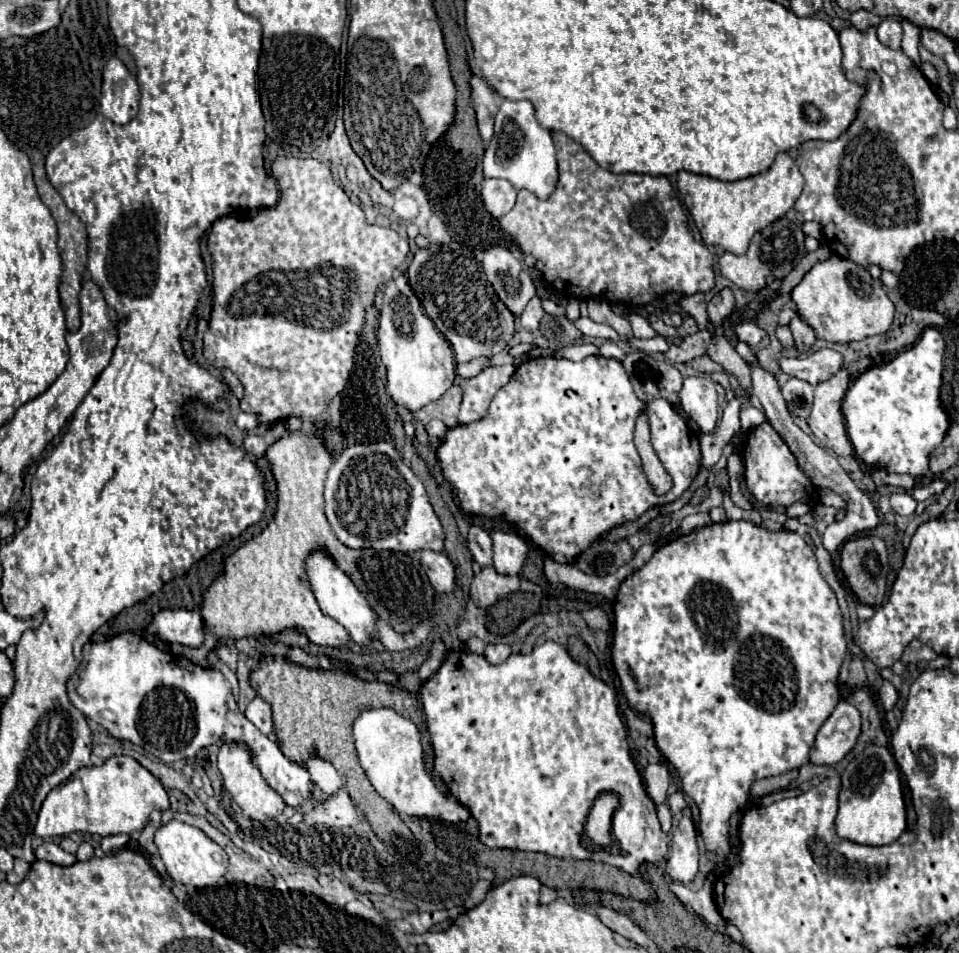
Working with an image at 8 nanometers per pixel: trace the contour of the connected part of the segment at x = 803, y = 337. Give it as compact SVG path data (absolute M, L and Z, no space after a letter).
M796 313L796 315L792 317L792 321L790 321L790 331L792 331L792 335L794 335L796 349L798 349L800 353L810 351L812 343L816 341L816 335L814 335L814 329L812 329L808 323L804 323L798 313Z

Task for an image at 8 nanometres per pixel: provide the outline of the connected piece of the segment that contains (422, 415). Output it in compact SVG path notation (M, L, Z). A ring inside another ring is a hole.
M454 383L448 393L444 397L440 397L438 401L426 405L424 409L412 413L416 417L416 439L422 445L430 443L430 435L426 431L426 425L432 419L442 419L446 427L456 427L458 425L458 413L460 413L460 401L462 401L462 387L460 383Z

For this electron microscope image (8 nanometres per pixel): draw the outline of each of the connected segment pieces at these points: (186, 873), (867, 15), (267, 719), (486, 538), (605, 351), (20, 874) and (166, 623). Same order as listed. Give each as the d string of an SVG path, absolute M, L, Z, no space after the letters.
M168 821L156 829L154 843L158 847L158 853L166 865L168 875L182 885L194 885L194 887L210 887L216 885L220 877L226 873L228 855L220 845L216 845L212 839L208 839L200 829L190 827L182 821Z
M858 9L850 15L850 23L860 31L866 31L872 25L880 25L880 21L882 21L882 17L876 17L876 15L872 15L870 11L864 11L864 9Z
M260 697L252 699L252 701L248 703L248 707L246 707L246 717L248 717L248 721L252 721L264 735L270 735L270 733L274 731L274 727L272 727L272 711L270 711L270 705L268 705L264 699L260 699Z
M476 525L470 527L468 549L481 567L492 565L492 537L486 529L476 527Z
M604 341L604 343L600 345L600 355L602 355L602 357L614 357L614 359L618 359L618 361L622 361L622 359L626 357L626 353L624 353L614 341Z
M16 859L16 865L14 865L14 869L8 873L8 883L20 883L20 881L26 877L28 869L30 869L30 865L28 865L26 861L22 861L22 859Z
M166 609L154 615L150 631L166 643L200 647L204 641L202 615L198 609Z

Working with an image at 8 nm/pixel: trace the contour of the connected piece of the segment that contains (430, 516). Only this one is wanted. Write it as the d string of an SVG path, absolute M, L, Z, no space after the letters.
M386 441L344 449L328 471L324 499L332 531L350 549L444 551L444 531L422 481Z

